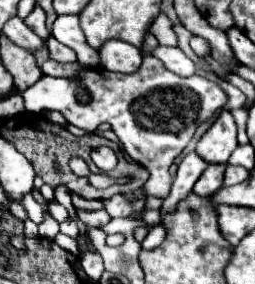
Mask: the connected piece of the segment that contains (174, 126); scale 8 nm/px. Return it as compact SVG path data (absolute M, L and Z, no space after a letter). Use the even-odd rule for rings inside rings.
M152 55L144 57L136 73L116 75L116 72L105 69L90 68L90 71L83 71L79 75L78 82L47 75L40 77L30 89L22 93L26 111L60 111L68 123L84 131L96 131L98 125L110 123L112 131L124 145L124 151L136 163L148 169L150 179L146 181L144 189L148 195L156 197L166 197L170 193L172 177L168 169L188 145L196 127L228 103L228 95L220 89L218 83L200 75L180 77L168 71L164 63ZM80 86L90 92L92 103L81 104L77 101L76 95Z

